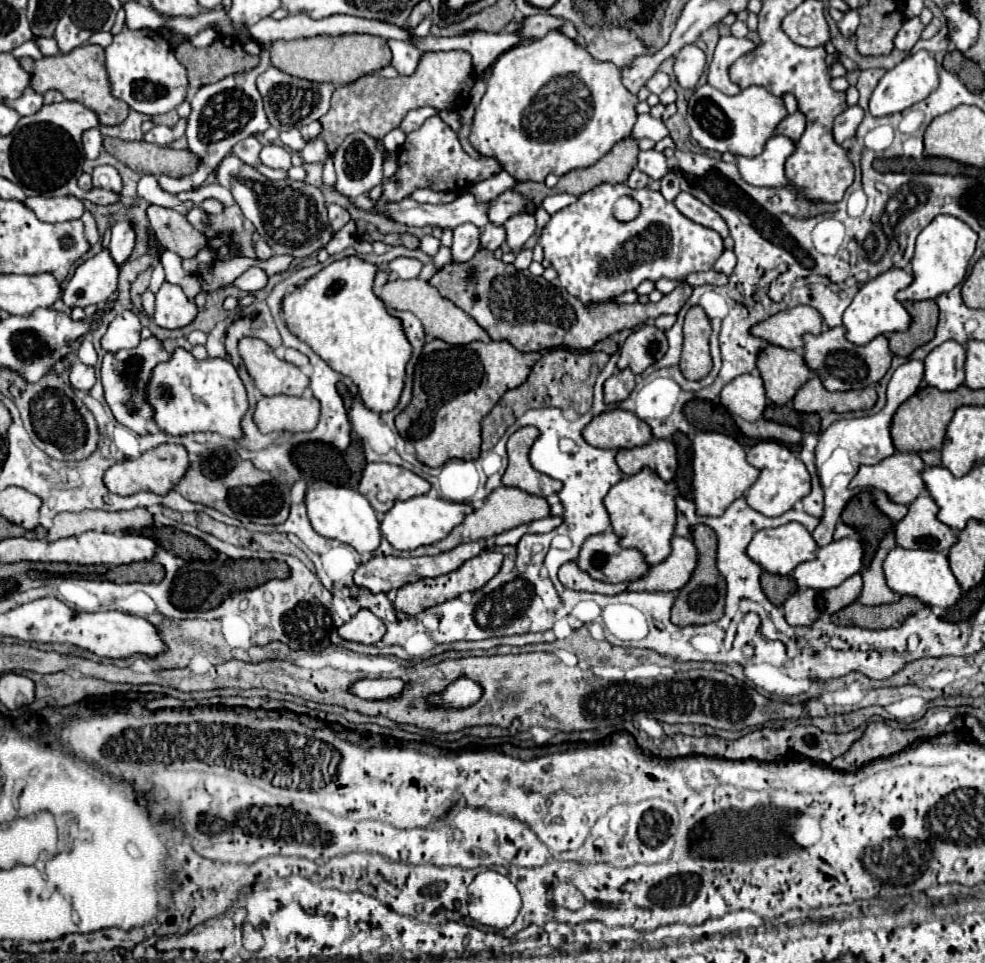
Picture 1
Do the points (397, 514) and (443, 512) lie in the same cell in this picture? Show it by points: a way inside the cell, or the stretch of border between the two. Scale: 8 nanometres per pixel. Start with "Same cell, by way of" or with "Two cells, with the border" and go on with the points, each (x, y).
Same cell, by way of (428, 515), (442, 510)

